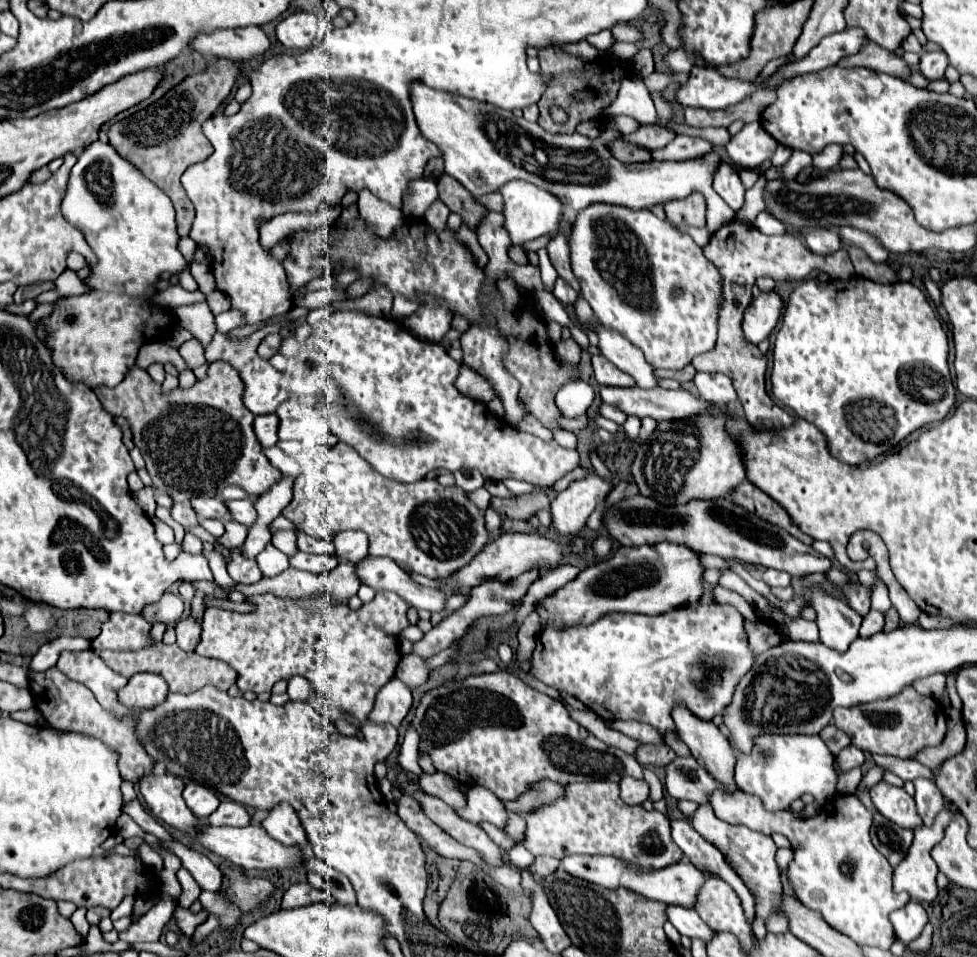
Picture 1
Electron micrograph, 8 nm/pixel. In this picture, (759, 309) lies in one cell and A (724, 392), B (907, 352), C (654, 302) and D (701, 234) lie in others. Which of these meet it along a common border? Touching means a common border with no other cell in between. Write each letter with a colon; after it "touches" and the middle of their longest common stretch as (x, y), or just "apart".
A: apart
B: touches (782, 310)
C: apart
D: apart

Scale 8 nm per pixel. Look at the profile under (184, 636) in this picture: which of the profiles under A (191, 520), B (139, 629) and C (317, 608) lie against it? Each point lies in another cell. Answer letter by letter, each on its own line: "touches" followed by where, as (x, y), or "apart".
A: apart
B: apart
C: touches (200, 636)

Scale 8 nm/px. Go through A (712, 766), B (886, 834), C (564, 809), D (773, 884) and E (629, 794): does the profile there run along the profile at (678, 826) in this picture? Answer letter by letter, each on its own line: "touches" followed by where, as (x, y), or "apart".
A: apart
B: apart
C: touches (675, 841)
D: touches (727, 863)
E: apart

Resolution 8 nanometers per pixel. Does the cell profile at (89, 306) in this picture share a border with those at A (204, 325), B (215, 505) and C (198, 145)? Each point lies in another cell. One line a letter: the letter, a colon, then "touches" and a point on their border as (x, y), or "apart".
A: touches (174, 317)
B: apart
C: touches (151, 181)

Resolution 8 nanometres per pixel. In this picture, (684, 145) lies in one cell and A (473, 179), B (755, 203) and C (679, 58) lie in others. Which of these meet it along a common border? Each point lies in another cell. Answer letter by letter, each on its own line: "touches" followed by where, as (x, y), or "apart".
A: touches (682, 159)
B: apart
C: apart

